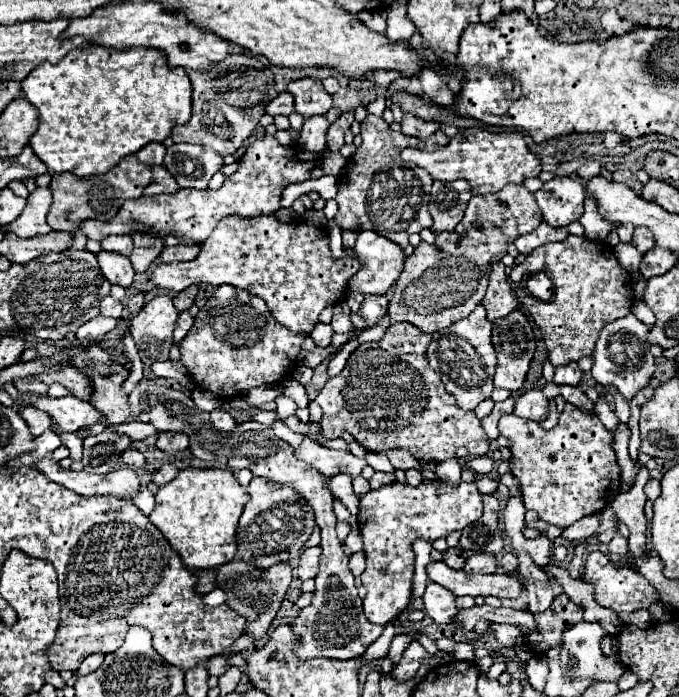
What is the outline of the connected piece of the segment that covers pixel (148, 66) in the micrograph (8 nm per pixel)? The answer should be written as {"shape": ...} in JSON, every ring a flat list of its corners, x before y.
{"shape":[[102,46,74,48,58,64,44,62,24,80,22,92,38,110,38,128,30,138,36,156,50,172,72,172,76,176,106,174,118,160,136,154,148,142,164,142,176,124,186,124,192,114,192,86,184,68,168,68,164,52,156,48,110,50]]}

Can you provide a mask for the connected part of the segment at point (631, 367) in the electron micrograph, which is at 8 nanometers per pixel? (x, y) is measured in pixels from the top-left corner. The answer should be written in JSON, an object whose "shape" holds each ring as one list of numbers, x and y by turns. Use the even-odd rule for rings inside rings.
{"shape":[[632,314,606,324,606,330,600,332,600,338,596,342,594,356,592,356,594,364,592,364,590,372,592,372,594,380,600,382,602,386,614,384,626,400,632,400,638,394,638,390,642,390,646,386,648,378,656,370,654,356,650,354,650,344,646,340,648,332,650,332,650,328]]}

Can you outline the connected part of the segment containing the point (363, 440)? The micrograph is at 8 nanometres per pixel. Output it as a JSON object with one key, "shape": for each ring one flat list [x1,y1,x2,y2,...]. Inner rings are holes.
{"shape":[[396,322,396,324,390,324,390,328,386,328,386,332,384,332,384,336,378,340,378,342,366,342,366,344,360,344,352,354,350,354,350,360,346,362,346,368,338,374,338,376,334,376,334,378,328,378,328,382,324,384,324,388,318,392,318,396,316,396,316,402,320,404,320,408,322,408,322,430,324,430,324,436,326,438,340,438,342,436,342,432,350,432,354,438,356,438,356,442,358,444,362,444,368,452,386,452,386,450,392,450,392,448,402,448,402,450,408,450,416,460,420,460,420,462,442,462,442,460,448,460,448,458,454,458,456,456,456,450,458,448,470,448,470,450,474,450,474,456,484,456,484,454,488,454,488,450,490,450,490,444,488,444,488,436,484,434,484,430,482,430,482,426,480,426,480,420,476,418,476,414,474,414,474,410,464,410,464,408,460,408,458,404,456,404,456,400,454,400,454,396,450,396,446,390,444,390,444,384,442,384,442,380,438,378,438,374,428,366,428,360,426,360,426,348,428,348,428,344,430,344,430,340,432,340,432,334,424,334,424,332,420,332,416,326,412,326,412,324,408,324,408,322],[382,404,400,404,398,408,394,408,394,412,390,412,388,416,384,416,384,418,376,418,374,414,382,414]]}

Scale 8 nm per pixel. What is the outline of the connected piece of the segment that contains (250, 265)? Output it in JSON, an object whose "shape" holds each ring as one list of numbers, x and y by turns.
{"shape":[[226,216,218,228,210,234,208,240,200,244,200,252,190,262,178,264,158,264,152,272,152,282,156,288,180,292,190,284,232,284,236,288,244,288,254,296,260,296,272,316,292,332,312,332,314,324,318,322,318,314,328,306,344,300,344,286,348,280,358,272,360,262,354,258,354,252,348,248,340,260,332,260,328,248,328,236,324,230,316,226,306,226,300,218,292,222,280,222,274,216,258,216,258,218,240,218,240,216]]}

